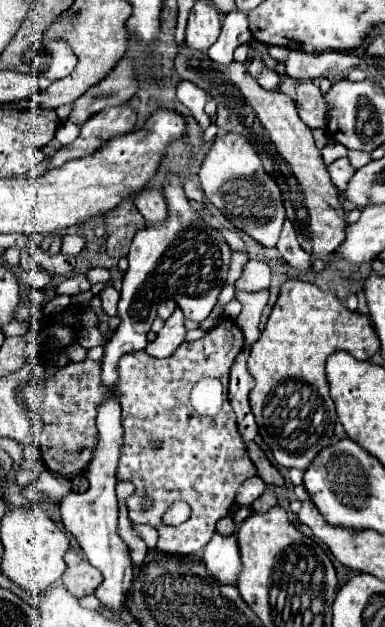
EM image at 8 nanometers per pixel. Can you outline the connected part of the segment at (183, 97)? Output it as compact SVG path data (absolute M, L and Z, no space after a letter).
M182 81L178 85L178 99L192 111L192 115L196 117L196 121L200 123L202 129L206 129L210 125L210 117L204 113L204 105L208 101L206 91L202 91L192 81Z

